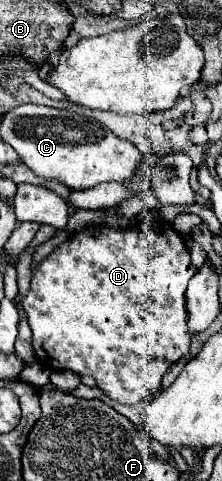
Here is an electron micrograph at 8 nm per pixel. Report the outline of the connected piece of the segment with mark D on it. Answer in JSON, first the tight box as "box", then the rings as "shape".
{"box":[23,219,197,405],"shape":[[[153,219],[153,227],[141,225],[129,231],[121,231],[121,229],[111,229],[105,225],[87,225],[85,229],[77,231],[75,235],[71,235],[65,243],[61,243],[59,247],[55,247],[35,269],[33,277],[31,277],[31,287],[27,291],[27,295],[23,297],[23,309],[29,317],[29,327],[33,331],[33,349],[35,349],[35,357],[45,363],[47,367],[55,369],[55,371],[73,371],[77,375],[89,375],[97,381],[97,387],[113,401],[123,403],[123,405],[135,405],[141,401],[147,401],[151,395],[155,395],[161,389],[161,379],[167,373],[167,369],[171,367],[171,363],[175,363],[179,357],[189,353],[191,347],[191,335],[187,329],[187,307],[185,307],[185,289],[189,279],[193,277],[193,273],[197,271],[197,267],[191,263],[191,255],[187,249],[185,239],[173,229],[173,225],[165,219]]]}

